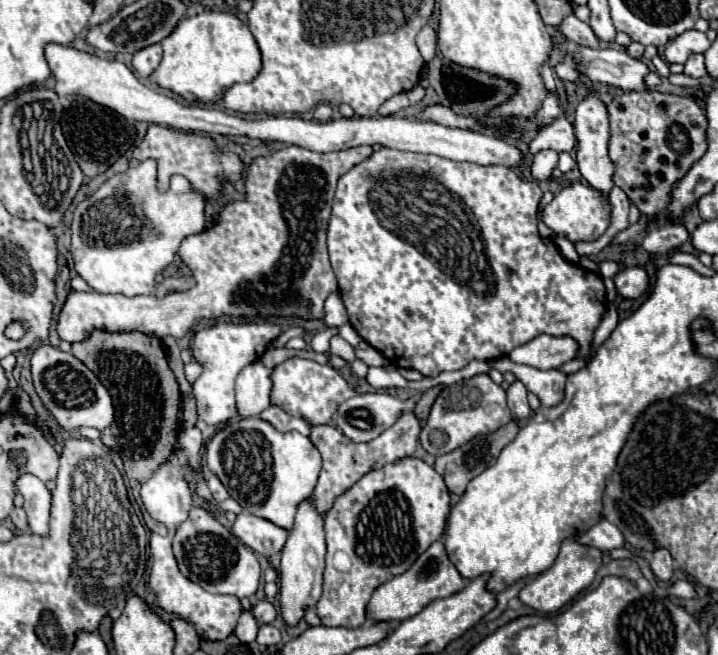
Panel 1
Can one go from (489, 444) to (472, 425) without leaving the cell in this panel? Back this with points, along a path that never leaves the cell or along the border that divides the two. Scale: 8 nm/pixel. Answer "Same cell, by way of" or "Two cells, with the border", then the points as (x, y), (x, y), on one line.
Two cells, with the border (433, 459), (459, 449), (463, 444), (470, 442), (475, 436), (494, 432), (513, 419)

